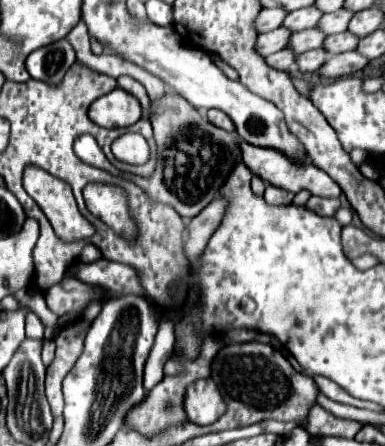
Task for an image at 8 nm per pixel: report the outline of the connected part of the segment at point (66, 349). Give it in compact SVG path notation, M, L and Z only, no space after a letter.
M78 322L76 326L70 326L68 330L64 328L54 338L56 340L56 358L52 360L52 364L48 366L48 372L46 372L46 398L48 398L54 418L63 415L64 398L62 382L64 376L70 370L70 366L74 366L78 356L82 354L84 336L78 334L80 326L86 326L86 324Z

